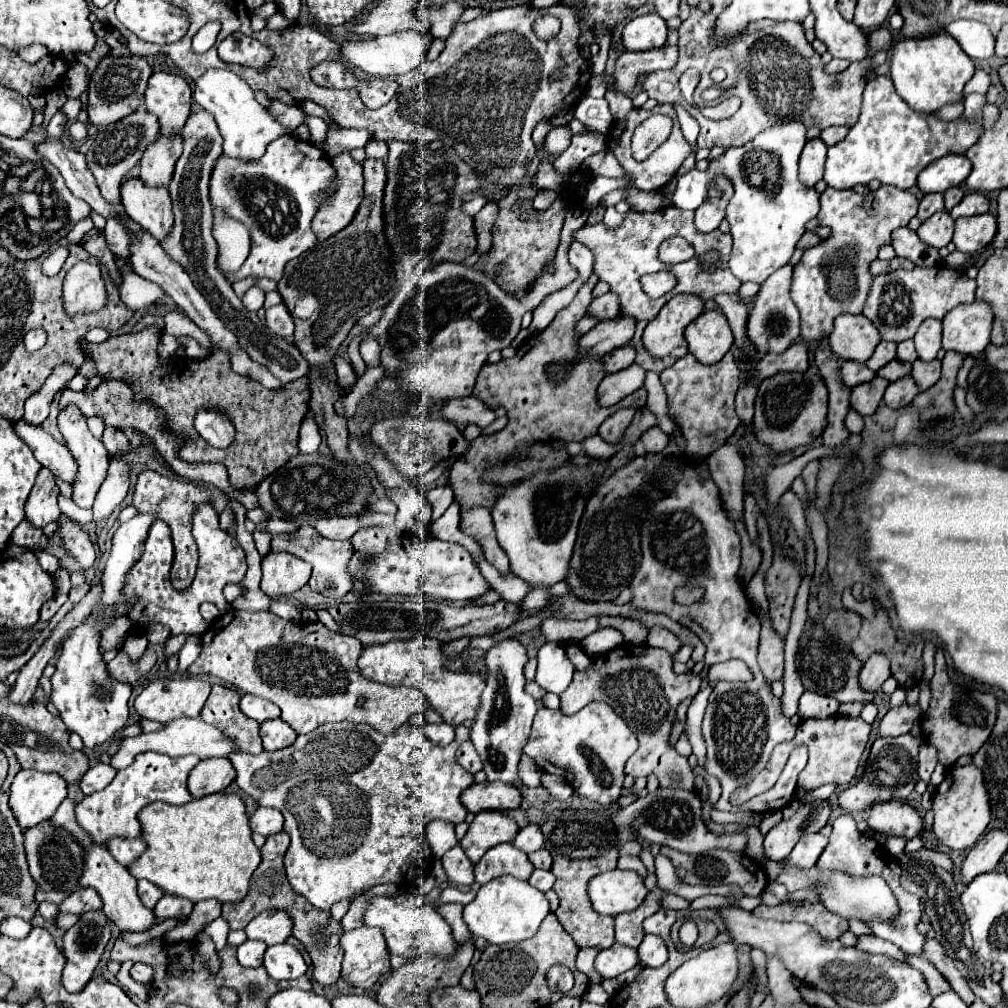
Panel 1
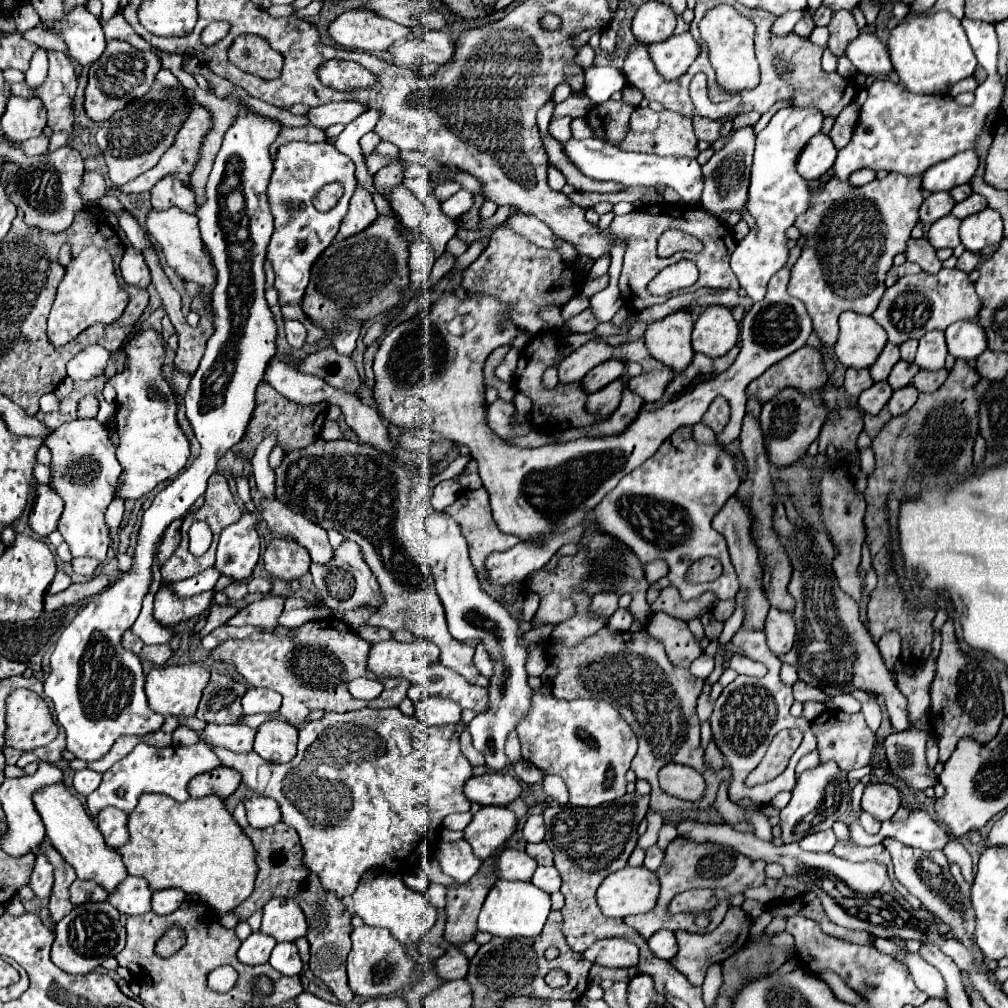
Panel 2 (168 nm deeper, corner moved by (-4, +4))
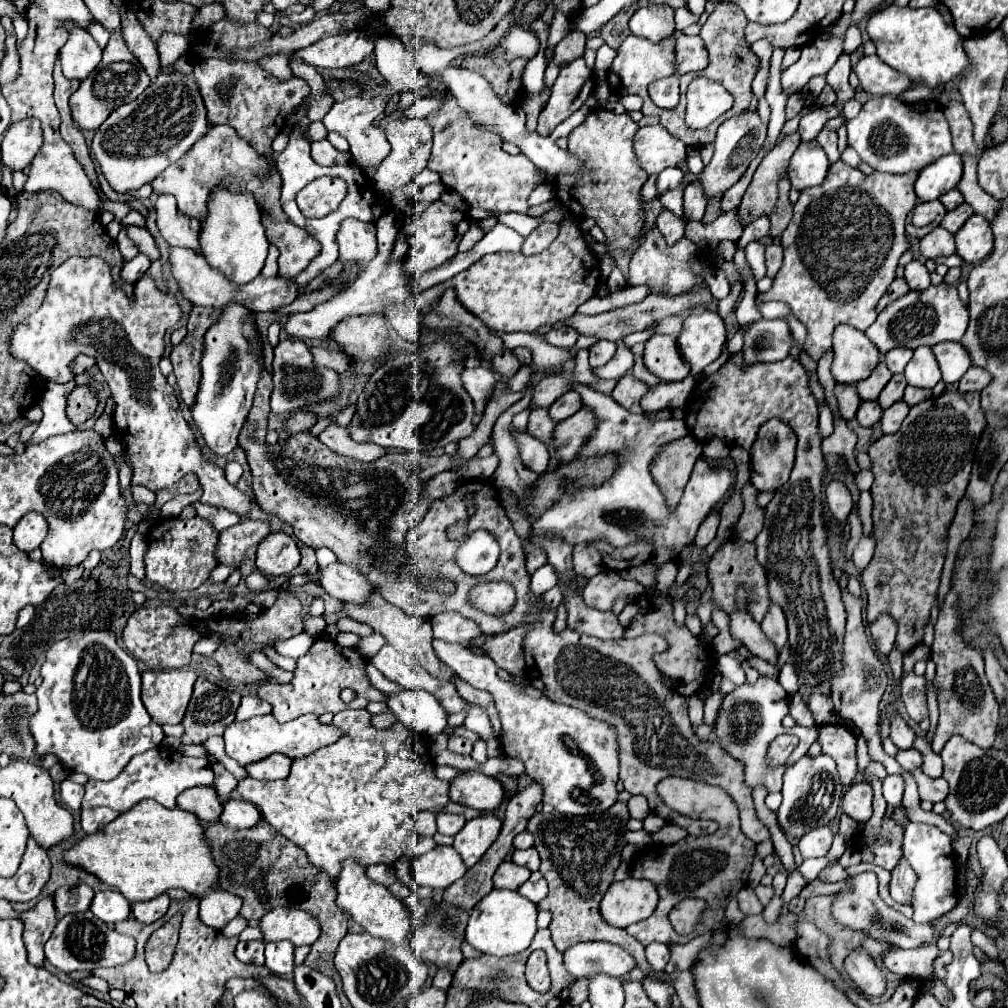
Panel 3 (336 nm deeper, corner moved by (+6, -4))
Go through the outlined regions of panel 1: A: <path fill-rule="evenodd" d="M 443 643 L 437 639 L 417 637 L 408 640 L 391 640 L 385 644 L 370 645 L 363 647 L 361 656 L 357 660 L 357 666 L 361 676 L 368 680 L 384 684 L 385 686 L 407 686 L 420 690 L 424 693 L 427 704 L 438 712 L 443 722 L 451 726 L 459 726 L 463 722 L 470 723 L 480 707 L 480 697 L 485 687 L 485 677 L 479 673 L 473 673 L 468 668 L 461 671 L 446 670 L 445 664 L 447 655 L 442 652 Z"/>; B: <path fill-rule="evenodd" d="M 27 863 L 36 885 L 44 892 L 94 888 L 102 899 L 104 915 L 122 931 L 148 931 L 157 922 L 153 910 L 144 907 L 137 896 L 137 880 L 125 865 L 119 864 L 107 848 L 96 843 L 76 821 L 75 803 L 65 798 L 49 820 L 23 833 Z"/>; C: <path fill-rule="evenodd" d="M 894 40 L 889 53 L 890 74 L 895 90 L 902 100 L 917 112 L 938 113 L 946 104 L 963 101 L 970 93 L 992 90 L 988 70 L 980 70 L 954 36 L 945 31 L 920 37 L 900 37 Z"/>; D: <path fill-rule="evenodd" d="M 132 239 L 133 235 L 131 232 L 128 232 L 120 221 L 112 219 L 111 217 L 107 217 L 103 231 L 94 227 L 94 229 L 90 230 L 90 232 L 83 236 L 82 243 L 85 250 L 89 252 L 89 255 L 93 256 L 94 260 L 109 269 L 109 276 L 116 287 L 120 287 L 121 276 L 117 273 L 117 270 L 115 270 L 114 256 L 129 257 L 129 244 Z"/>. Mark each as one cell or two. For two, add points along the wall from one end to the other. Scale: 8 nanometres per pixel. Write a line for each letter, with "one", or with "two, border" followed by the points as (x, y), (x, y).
A: one
B: two, border (49, 820), (54, 828), (63, 830), (80, 846), (82, 867), (77, 886)
C: two, border (977, 67), (963, 86), (962, 95), (964, 97)
D: two, border (103, 231), (107, 248), (114, 255)

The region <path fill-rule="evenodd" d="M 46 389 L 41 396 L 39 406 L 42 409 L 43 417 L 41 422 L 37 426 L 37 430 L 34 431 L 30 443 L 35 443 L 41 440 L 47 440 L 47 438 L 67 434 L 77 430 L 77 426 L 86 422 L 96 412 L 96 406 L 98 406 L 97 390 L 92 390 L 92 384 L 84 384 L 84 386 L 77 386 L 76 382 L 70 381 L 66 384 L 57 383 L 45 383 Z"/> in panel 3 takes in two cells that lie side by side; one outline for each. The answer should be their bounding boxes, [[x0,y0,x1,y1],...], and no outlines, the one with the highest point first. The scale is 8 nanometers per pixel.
[[30,381,77,443],[66,384,98,426]]

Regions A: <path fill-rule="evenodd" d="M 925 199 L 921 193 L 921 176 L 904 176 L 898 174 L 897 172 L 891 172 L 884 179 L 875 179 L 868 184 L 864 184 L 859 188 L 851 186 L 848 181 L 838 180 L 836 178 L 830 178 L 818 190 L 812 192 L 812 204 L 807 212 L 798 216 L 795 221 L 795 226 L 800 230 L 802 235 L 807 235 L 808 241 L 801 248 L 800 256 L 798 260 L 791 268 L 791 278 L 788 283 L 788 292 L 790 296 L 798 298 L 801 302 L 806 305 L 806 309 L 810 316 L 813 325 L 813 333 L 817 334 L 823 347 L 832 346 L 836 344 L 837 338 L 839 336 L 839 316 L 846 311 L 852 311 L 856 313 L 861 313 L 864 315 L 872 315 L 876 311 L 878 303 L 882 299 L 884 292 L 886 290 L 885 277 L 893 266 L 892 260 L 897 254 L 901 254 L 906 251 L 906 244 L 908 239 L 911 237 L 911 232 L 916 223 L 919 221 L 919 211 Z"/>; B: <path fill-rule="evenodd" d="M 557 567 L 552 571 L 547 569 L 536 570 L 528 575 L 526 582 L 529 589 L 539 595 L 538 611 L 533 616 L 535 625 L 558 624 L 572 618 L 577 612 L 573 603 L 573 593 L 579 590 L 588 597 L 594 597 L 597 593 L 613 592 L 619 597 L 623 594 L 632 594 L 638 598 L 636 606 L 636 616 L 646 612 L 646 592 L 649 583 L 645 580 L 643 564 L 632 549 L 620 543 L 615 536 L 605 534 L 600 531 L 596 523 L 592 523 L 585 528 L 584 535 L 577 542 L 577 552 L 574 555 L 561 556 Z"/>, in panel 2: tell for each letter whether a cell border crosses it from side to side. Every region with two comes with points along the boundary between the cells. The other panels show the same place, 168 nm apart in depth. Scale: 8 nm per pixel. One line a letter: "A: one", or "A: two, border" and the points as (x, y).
A: one
B: one

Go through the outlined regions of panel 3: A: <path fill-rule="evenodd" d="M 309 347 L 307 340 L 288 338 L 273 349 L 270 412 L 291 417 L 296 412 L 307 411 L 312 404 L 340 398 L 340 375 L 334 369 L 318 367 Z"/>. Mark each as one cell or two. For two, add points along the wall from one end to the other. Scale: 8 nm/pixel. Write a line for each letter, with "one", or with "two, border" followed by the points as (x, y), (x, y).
A: one

